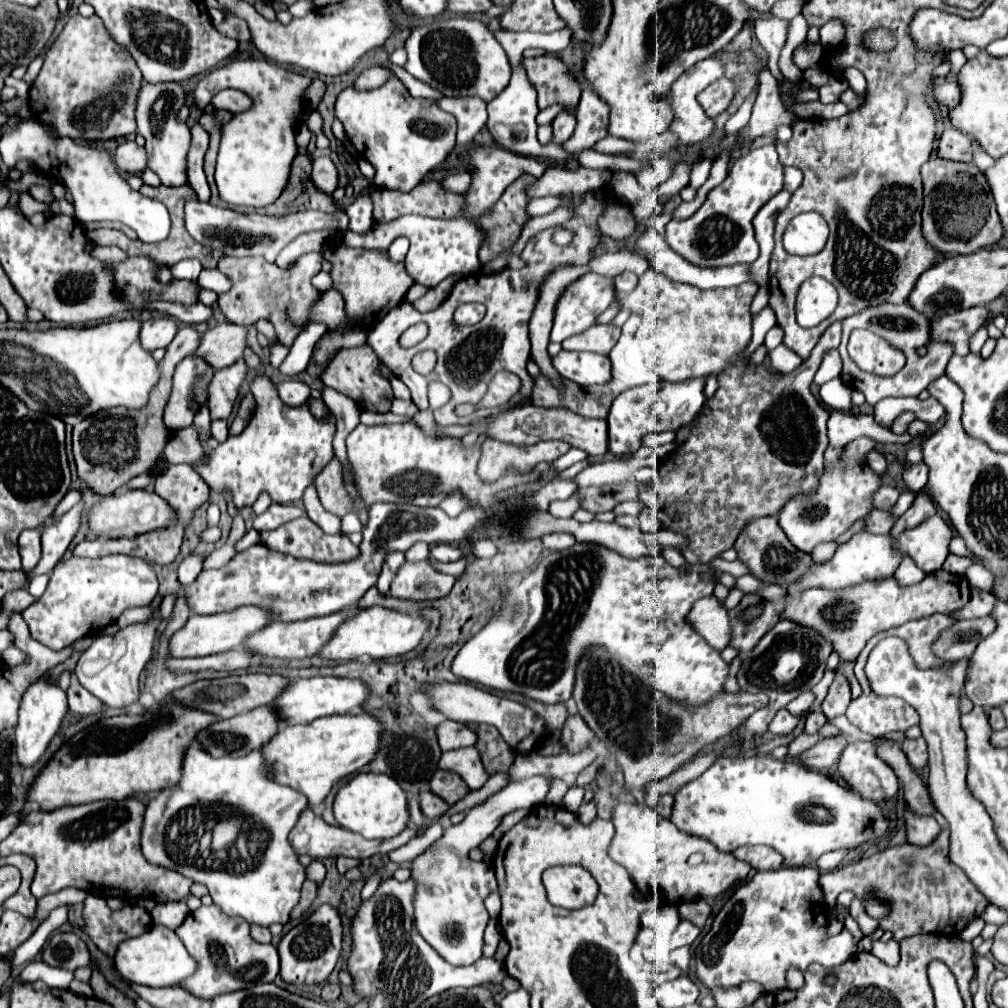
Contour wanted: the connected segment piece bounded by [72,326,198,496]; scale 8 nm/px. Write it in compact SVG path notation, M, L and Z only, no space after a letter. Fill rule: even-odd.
M192 326L180 328L174 340L166 346L164 358L158 362L160 378L158 378L158 384L152 388L150 400L146 406L138 410L128 410L126 406L114 406L114 408L100 410L92 416L82 418L74 426L72 430L74 462L76 462L78 478L88 490L92 490L98 496L108 496L120 490L122 486L126 486L126 482L132 480L134 476L152 470L152 466L158 462L168 442L168 432L162 422L162 414L170 398L174 368L184 356L194 352L196 346L198 346L198 330Z

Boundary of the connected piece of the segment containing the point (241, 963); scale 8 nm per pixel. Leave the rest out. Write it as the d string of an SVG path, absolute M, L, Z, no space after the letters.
M216 904L200 906L190 912L186 920L176 928L178 938L184 942L190 956L196 960L196 972L182 980L180 986L196 998L212 1000L218 994L244 990L254 984L274 982L278 976L278 952L272 944L258 944L248 934L250 924L240 916L224 914Z

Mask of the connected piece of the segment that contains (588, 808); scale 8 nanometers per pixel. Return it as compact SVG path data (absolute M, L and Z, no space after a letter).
M593 801L583 803L576 815L580 822L592 822L594 818L597 818L596 804Z

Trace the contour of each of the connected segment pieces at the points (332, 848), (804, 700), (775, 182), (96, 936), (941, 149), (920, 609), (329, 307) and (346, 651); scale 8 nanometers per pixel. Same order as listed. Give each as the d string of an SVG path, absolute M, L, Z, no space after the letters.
M304 808L296 826L290 830L288 834L288 842L294 848L296 854L308 854L312 858L326 858L326 856L350 856L350 858L370 858L374 854L388 854L390 850L406 844L410 838L416 836L416 828L414 826L406 826L398 836L394 838L386 838L386 840L366 840L360 834L352 834L350 830L344 830L340 826L330 826L326 824L320 816L316 816L310 808Z
M812 692L800 694L798 698L794 698L794 700L786 706L786 710L792 712L792 714L800 714L800 712L804 712L804 710L812 704L812 700L814 700L814 694L812 694Z
M762 146L746 152L734 162L726 180L710 190L706 202L686 220L670 220L666 224L668 246L700 268L718 268L734 264L750 264L758 258L756 238L752 234L752 218L772 194L784 188L784 166L778 160L776 146Z
M88 894L84 902L84 920L84 930L92 942L110 958L114 956L118 942L140 936L152 926L152 918L144 908L128 904L122 910L114 912L108 908L104 898L94 894Z
M946 126L936 148L936 156L944 160L972 162L972 146L970 146L968 136L952 126Z
M946 570L926 574L924 582L914 586L900 586L898 580L884 578L874 582L862 582L858 586L848 586L844 590L826 590L826 588L808 588L798 594L786 592L786 606L780 614L784 620L792 620L800 626L806 626L818 632L826 642L832 644L832 650L840 656L840 662L854 662L866 642L878 632L890 630L910 620L926 618L936 612L948 614L964 606L970 598L970 584L964 576L952 576Z
M336 290L322 292L322 298L310 308L310 320L312 322L324 322L332 330L346 326L346 314L344 314L344 302L342 296Z
M374 606L368 610L360 610L358 614L346 618L336 628L336 634L332 634L328 644L316 656L322 660L334 660L334 662L348 662L348 660L356 660L360 656L370 656L376 660L400 656L400 654L416 648L416 644L420 644L426 630L428 630L428 622L420 616L408 616L408 614L400 614L396 610Z

